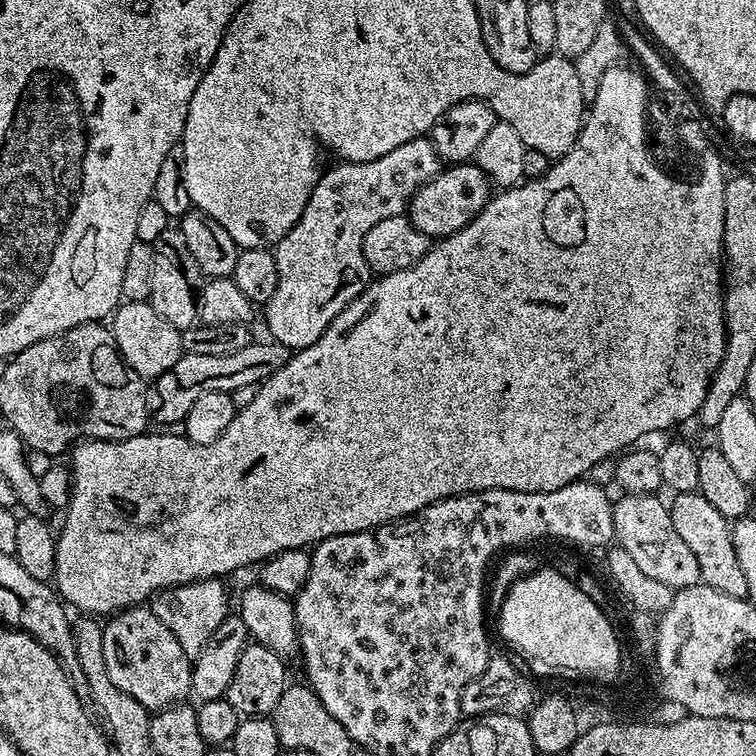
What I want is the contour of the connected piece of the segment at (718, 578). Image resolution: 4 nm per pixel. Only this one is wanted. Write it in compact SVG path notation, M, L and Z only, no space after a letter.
M698 490L695 492L678 492L671 497L668 513L674 522L674 530L694 554L700 571L700 583L710 586L714 590L722 590L722 594L730 594L734 598L745 598L748 595L746 574L742 574L742 566L738 566L738 554L734 554L734 542L730 521Z

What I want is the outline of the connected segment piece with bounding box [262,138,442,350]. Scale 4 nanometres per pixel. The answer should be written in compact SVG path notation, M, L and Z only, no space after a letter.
M421 138L402 142L402 146L394 146L390 154L382 154L382 158L374 158L370 162L340 162L337 165L337 168L329 172L327 169L321 175L306 202L306 210L302 210L302 218L298 218L292 229L274 245L276 285L262 306L262 320L264 316L264 324L272 335L269 337L290 350L314 346L326 326L330 326L330 322L334 322L334 318L338 318L338 314L342 314L342 310L346 310L348 304L364 292L374 276L364 257L366 230L370 230L370 226L378 226L382 218L405 215L412 195L440 173L442 161L431 139Z

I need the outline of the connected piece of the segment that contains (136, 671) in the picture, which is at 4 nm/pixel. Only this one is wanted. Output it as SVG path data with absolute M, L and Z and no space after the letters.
M151 607L122 608L107 617L103 630L102 654L106 658L106 674L110 674L110 682L114 682L118 690L126 690L130 698L142 702L142 706L149 710L167 708L170 704L183 701L191 693L193 661L182 650L182 646L178 646L178 638L174 638L174 634L170 634L170 630L162 626Z

